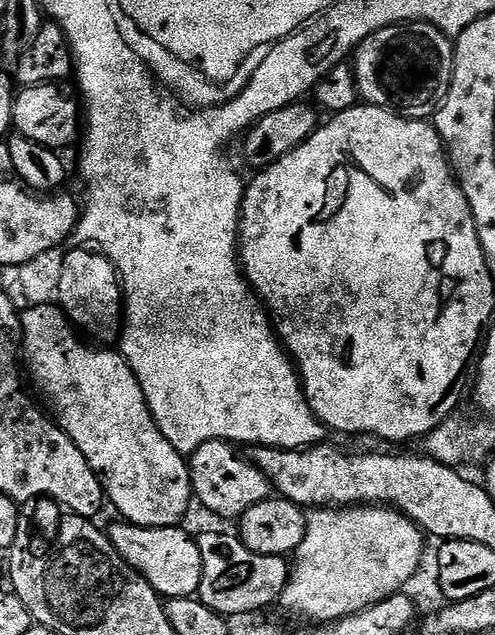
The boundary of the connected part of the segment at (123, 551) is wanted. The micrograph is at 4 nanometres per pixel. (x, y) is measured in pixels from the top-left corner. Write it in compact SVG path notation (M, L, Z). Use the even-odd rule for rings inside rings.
M116 520L107 526L115 552L155 588L162 599L192 598L201 589L201 550L197 538L181 526L136 526Z

